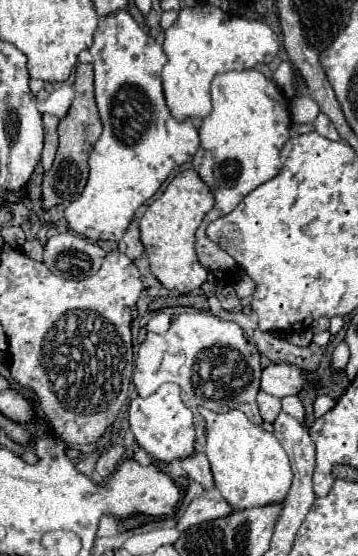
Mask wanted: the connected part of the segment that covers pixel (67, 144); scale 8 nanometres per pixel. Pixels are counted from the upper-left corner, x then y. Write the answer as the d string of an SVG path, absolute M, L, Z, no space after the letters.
M77 65L73 89L75 89L73 105L71 105L67 117L63 117L57 127L59 147L57 147L53 167L49 171L45 171L45 177L43 177L45 209L49 209L57 203L69 205L69 201L75 201L81 195L81 189L85 187L85 181L89 175L87 159L89 159L91 147L95 145L95 141L101 135L101 119L99 119L99 113L95 107L95 95L93 95L93 65Z

